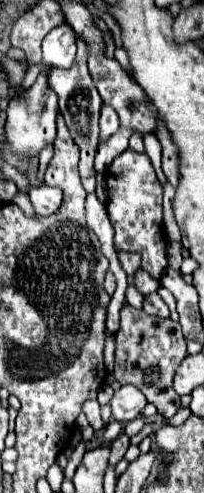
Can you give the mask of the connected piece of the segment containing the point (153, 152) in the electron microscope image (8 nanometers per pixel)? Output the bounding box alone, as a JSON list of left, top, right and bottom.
[143,133,165,183]

